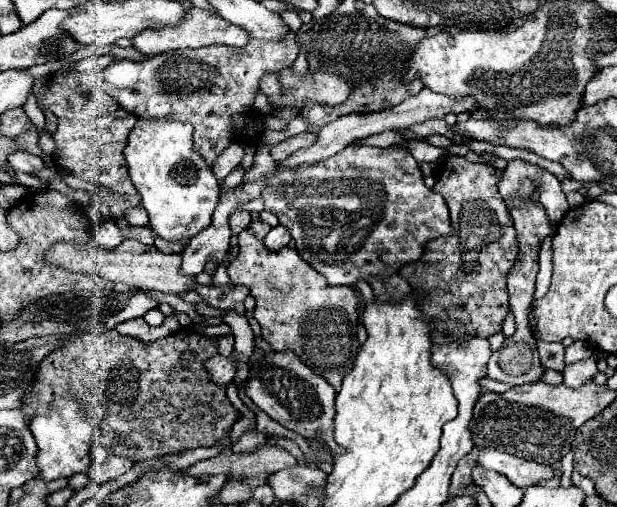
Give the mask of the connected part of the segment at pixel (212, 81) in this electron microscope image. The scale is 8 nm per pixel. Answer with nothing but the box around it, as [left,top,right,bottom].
[81,30,299,166]

